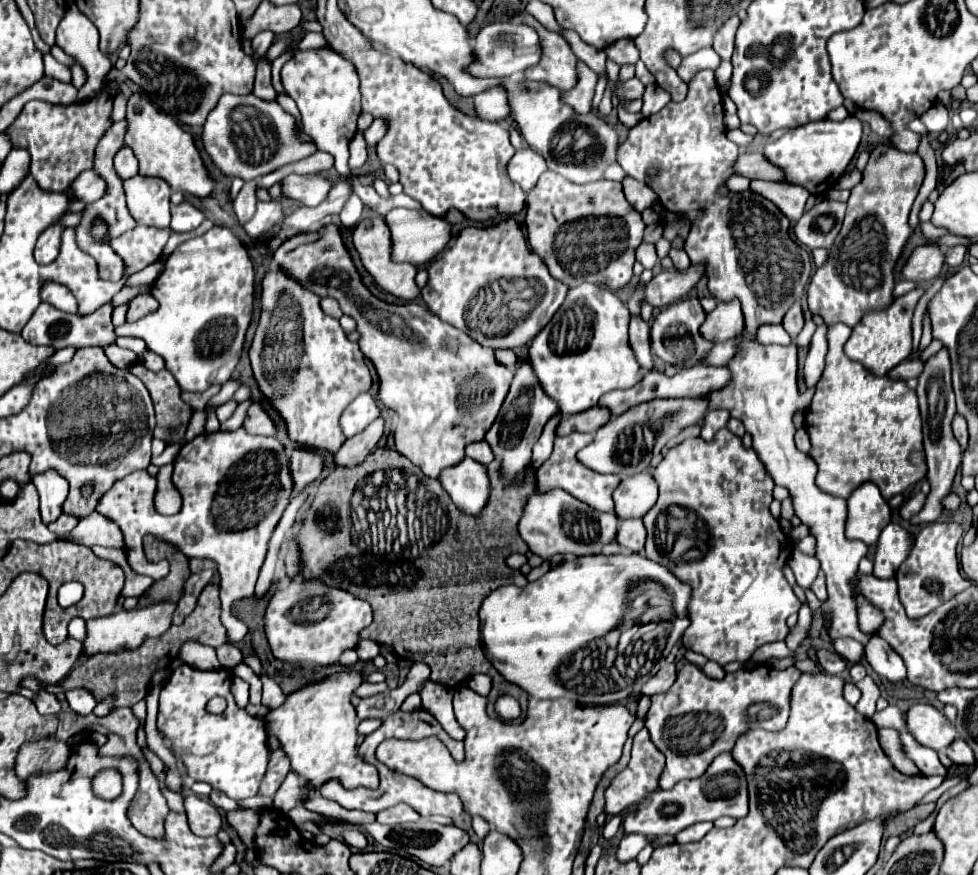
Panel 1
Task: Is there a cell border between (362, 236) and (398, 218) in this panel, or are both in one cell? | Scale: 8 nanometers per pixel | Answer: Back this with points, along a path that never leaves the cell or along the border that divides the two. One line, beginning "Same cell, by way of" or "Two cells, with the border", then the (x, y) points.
Two cells, with the border (384, 218), (391, 232), (391, 259), (393, 261), (396, 261), (397, 263), (410, 263), (418, 269)

